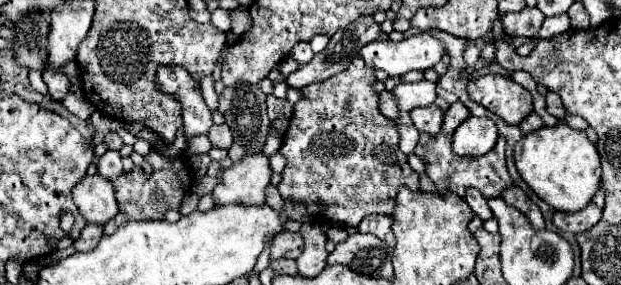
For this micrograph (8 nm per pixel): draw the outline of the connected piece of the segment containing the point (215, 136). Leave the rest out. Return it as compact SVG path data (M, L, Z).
M213 126L209 130L209 140L213 144L213 148L229 148L233 144L233 136L231 136L231 130L229 126Z

